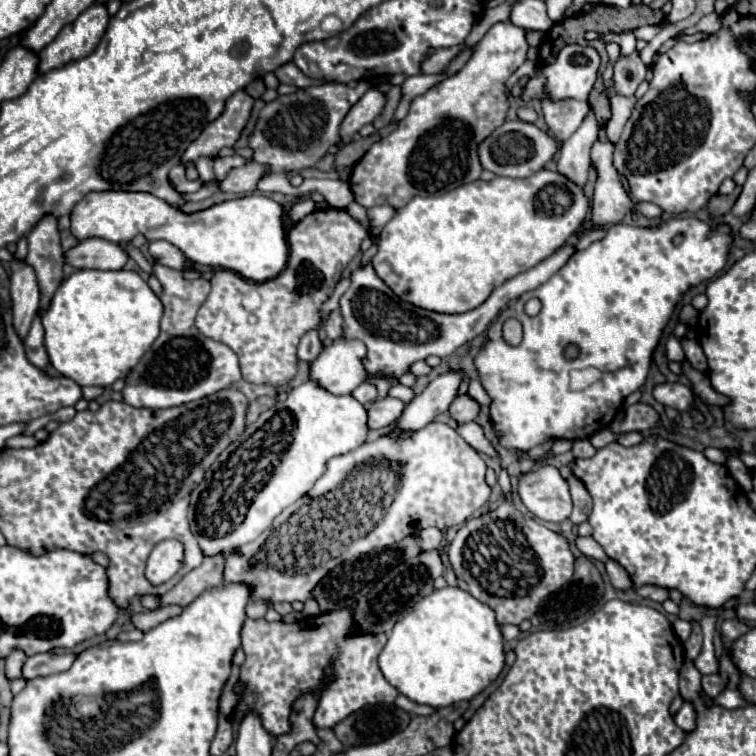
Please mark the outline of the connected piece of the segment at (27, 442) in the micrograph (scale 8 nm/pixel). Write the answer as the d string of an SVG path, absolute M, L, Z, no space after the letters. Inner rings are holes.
M18 434L18 436L8 438L6 446L8 448L34 448L34 446L38 446L38 440L34 436L22 436L22 434Z

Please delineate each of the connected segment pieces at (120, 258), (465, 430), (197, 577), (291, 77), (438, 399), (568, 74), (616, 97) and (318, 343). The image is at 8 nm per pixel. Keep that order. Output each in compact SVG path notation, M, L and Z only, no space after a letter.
M88 238L68 250L66 262L74 268L96 268L96 270L122 270L128 262L128 254L122 244Z
M476 422L460 424L460 426L456 428L456 432L458 432L474 450L484 452L484 454L488 454L488 456L498 456L496 450L492 448L492 444L484 438L484 432L482 432L482 428L480 428Z
M204 558L202 566L188 572L170 592L166 592L160 598L160 606L180 604L182 608L188 606L196 596L200 596L204 590L222 586L224 584L224 558Z
M294 62L280 66L274 74L282 84L294 84L294 86L300 86L300 88L306 88L306 86L312 86L312 84L326 84L326 80L312 80L310 76L304 76L300 72L300 68L296 68Z
M446 372L436 376L424 392L420 392L410 404L406 404L402 416L394 422L394 426L386 432L386 436L396 440L406 440L412 432L418 432L426 424L434 422L434 418L448 410L448 406L456 398L456 390L462 382L462 372Z
M578 44L566 46L560 50L554 64L544 66L536 78L528 80L524 88L524 98L542 98L546 94L552 100L566 100L566 98L588 100L588 94L598 78L598 66L600 66L600 56L592 46L578 46Z
M612 80L608 82L608 90L610 90L610 102L612 102L612 118L606 126L606 132L608 132L608 138L610 142L618 142L620 134L622 134L622 128L636 104L636 98L634 96L620 96L616 90L614 90L614 84Z
M310 330L302 340L300 340L300 346L298 346L298 358L306 364L312 364L316 360L316 356L322 352L322 340L320 340L320 334L316 330Z

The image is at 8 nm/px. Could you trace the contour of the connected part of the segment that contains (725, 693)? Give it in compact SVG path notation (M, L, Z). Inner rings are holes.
M725 688L717 697L714 702L726 709L736 709L740 706L746 706L748 703L742 698L738 690L731 690Z

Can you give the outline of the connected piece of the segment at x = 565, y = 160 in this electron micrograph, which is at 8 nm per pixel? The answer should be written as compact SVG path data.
M592 106L588 110L588 116L580 124L580 128L564 140L560 160L558 160L558 172L568 176L572 182L584 186L590 170L590 148L598 140L598 122L592 112Z

